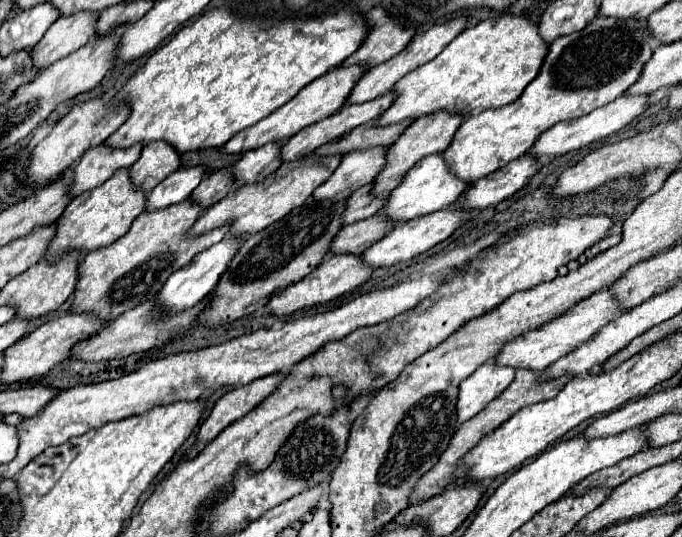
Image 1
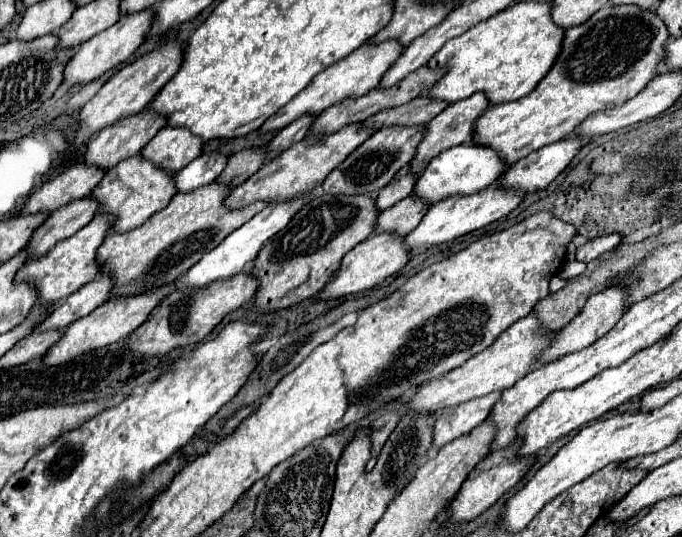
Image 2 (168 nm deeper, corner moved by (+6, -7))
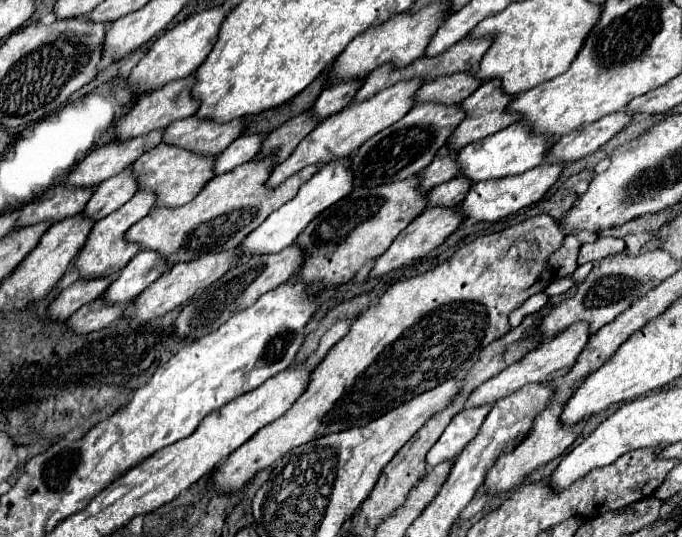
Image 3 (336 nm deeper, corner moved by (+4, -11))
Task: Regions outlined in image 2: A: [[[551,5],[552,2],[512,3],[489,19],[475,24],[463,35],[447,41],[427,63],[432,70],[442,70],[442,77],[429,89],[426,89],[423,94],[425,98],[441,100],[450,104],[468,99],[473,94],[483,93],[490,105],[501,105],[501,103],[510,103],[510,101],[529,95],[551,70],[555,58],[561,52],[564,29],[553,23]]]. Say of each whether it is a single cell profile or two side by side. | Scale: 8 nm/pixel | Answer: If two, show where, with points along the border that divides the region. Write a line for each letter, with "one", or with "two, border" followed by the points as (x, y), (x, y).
A: one

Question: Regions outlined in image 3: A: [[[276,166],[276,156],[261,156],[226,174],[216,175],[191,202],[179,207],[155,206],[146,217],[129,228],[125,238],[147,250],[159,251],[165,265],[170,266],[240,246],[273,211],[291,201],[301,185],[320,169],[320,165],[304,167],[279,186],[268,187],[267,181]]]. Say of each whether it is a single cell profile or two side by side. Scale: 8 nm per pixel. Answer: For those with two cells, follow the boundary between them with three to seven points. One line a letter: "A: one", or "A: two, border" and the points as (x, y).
A: one

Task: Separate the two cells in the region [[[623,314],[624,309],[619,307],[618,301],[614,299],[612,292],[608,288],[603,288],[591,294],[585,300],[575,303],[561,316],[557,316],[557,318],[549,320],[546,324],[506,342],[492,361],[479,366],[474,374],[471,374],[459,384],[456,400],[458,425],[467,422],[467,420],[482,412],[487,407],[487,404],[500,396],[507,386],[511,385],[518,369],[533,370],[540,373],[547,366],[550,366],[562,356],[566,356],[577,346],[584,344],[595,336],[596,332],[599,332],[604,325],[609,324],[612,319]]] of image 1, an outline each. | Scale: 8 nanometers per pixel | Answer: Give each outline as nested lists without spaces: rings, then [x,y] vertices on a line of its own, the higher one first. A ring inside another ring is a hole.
[[[603,288],[591,294],[585,300],[575,303],[561,316],[557,316],[557,318],[549,320],[546,324],[506,342],[492,359],[492,363],[495,363],[496,366],[507,366],[516,370],[533,370],[540,373],[547,366],[595,336],[596,332],[599,332],[604,325],[609,324],[612,319],[623,314],[624,309],[619,307],[618,301],[614,299],[612,292],[608,288]]]
[[[492,361],[485,362],[474,374],[465,378],[458,386],[456,415],[458,425],[467,422],[482,412],[497,396],[511,385],[516,369],[496,366]]]

